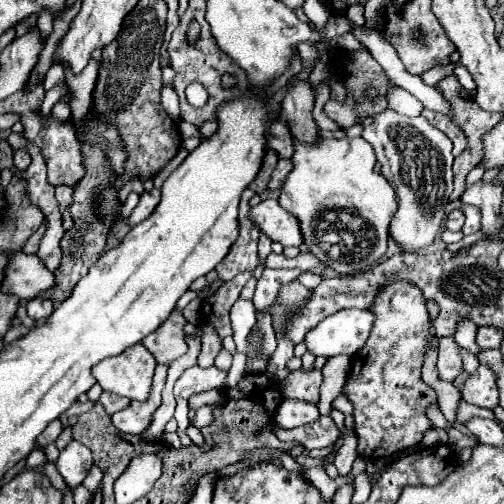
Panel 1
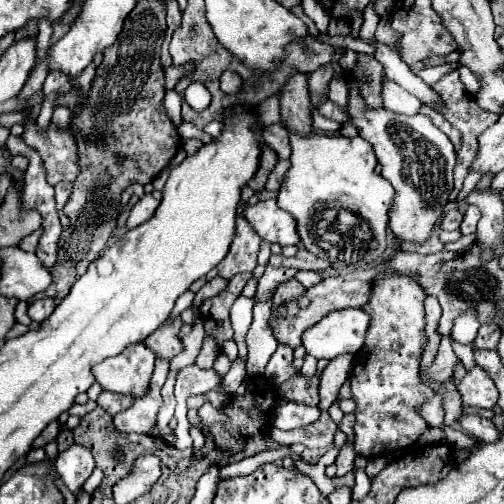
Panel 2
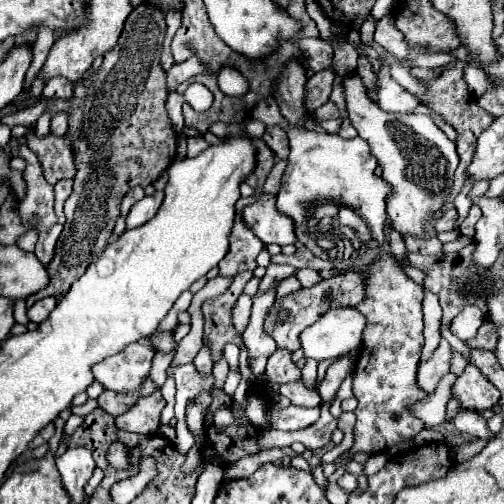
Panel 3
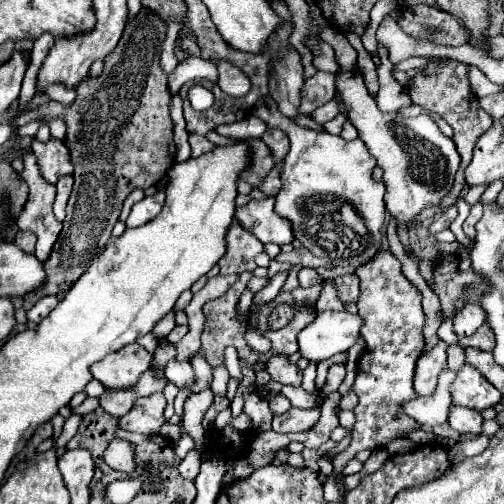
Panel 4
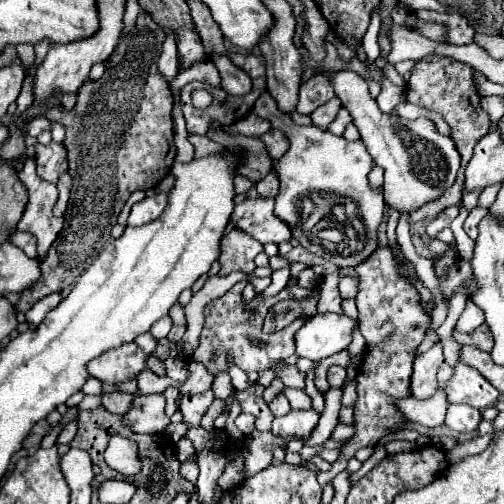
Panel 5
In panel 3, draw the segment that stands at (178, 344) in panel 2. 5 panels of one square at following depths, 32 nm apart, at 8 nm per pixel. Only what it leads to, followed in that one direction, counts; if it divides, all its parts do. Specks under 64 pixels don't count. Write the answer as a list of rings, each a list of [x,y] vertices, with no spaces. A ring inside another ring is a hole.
[[[172,328],[172,330],[164,330],[164,332],[162,332],[162,330],[160,330],[160,332],[154,332],[154,334],[150,336],[152,348],[158,350],[158,352],[162,352],[162,354],[176,352],[176,350],[178,350],[178,342],[172,338],[174,332],[176,332],[176,328]]]

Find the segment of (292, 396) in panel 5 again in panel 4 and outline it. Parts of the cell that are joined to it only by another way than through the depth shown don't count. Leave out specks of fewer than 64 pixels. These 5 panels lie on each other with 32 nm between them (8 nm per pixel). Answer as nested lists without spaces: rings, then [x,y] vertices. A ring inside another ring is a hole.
[[[282,386],[282,394],[290,400],[292,406],[298,408],[314,408],[318,396],[306,392],[302,386]]]

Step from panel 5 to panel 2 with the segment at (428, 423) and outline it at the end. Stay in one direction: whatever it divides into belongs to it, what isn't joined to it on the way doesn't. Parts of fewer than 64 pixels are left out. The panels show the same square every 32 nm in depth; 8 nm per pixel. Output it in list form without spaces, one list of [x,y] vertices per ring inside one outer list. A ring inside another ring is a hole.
[[[436,394],[428,404],[422,406],[420,414],[426,418],[426,422],[432,428],[442,428],[444,426],[444,412],[442,412],[442,398]]]

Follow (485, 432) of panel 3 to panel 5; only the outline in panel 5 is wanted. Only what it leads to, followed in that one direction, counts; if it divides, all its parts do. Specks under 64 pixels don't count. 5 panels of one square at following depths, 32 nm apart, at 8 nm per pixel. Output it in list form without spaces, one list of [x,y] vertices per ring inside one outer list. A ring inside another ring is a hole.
[[[450,404],[446,414],[446,426],[450,430],[462,434],[476,434],[480,422],[482,422],[480,410],[466,404]]]

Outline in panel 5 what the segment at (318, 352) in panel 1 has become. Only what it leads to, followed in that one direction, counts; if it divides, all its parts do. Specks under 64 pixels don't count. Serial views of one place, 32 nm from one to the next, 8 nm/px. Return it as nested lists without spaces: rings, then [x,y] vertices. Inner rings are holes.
[[[316,314],[296,332],[296,354],[320,362],[336,352],[342,352],[352,342],[352,332],[360,320],[342,314]]]

